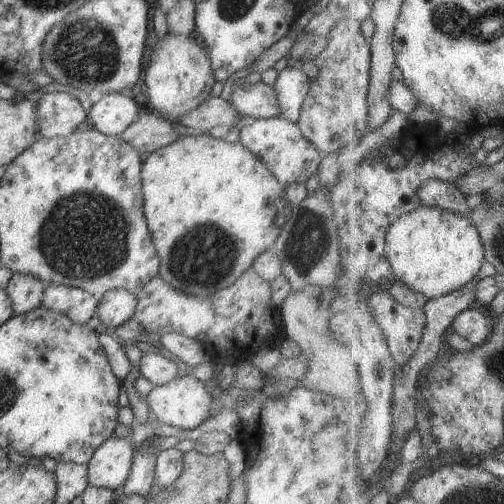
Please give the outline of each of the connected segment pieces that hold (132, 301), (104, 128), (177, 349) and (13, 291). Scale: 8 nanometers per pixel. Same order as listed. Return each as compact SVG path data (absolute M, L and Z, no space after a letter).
M111 289L98 299L95 316L100 329L111 330L132 318L136 307L136 295L125 289Z
M122 92L107 93L90 105L88 123L104 135L120 135L138 118L133 97Z
M165 333L160 335L159 342L174 358L185 362L189 367L195 367L203 362L211 362L206 349L197 341L177 333Z
M13 273L4 289L9 295L14 314L25 314L28 310L39 307L44 287L37 277Z

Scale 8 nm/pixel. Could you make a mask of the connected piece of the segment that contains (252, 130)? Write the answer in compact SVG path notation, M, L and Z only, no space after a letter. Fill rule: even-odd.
M282 116L255 119L253 124L242 126L239 129L238 142L263 162L282 187L291 183L304 183L311 174L315 174L321 160L321 154L303 138L297 123Z

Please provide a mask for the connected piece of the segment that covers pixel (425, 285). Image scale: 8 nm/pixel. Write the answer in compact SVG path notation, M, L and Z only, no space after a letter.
M425 204L390 226L386 253L396 279L427 298L444 297L459 290L479 274L486 262L486 247L472 219Z

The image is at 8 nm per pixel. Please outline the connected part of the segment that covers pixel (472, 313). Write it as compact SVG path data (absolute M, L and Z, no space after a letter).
M485 308L465 309L452 322L451 331L467 339L473 346L488 342L494 331L493 314Z

